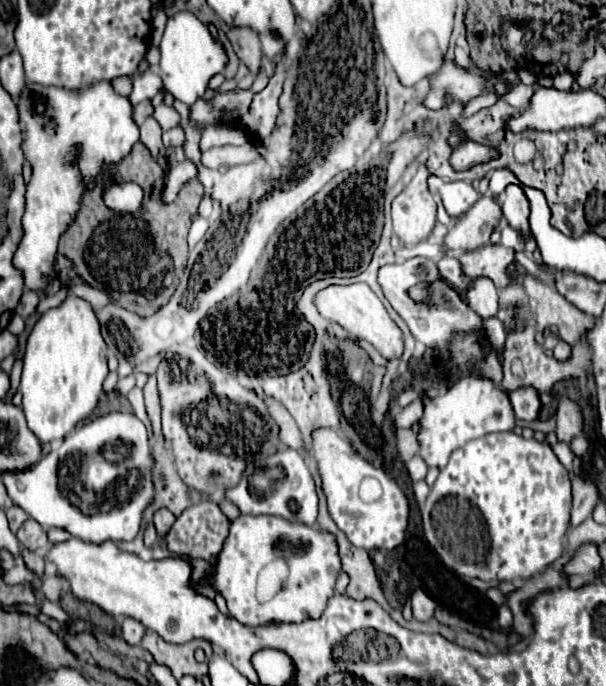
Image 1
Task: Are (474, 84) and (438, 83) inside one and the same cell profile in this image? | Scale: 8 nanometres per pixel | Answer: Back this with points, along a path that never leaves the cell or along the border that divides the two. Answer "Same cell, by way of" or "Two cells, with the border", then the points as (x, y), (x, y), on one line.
Same cell, by way of (456, 79)

